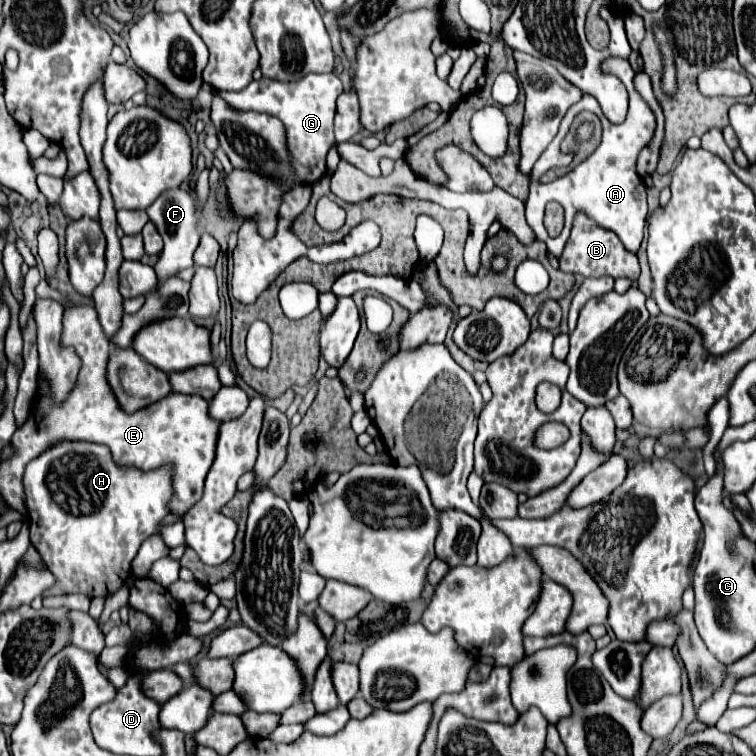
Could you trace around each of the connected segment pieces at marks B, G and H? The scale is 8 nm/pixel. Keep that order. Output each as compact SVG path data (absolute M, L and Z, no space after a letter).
M578 216L572 226L572 234L564 246L564 252L560 256L560 272L572 272L582 274L586 278L600 278L600 276L612 276L612 278L630 278L638 280L640 276L640 264L636 254L626 252L624 244L618 240L618 236L606 228L600 228L586 216Z
M308 74L298 82L276 82L276 80L254 80L240 92L218 92L234 108L254 108L266 114L274 114L286 126L288 150L294 156L296 172L300 182L314 184L326 172L326 154L334 144L334 116L336 100L342 94L342 82L336 74Z
M64 440L56 446L50 446L46 452L42 452L42 456L30 460L24 472L30 540L32 546L40 552L48 570L56 576L56 586L48 588L42 596L84 594L88 598L108 598L128 580L132 572L132 560L138 554L142 540L160 534L168 548L184 544L184 524L164 524L164 518L170 516L168 504L174 498L172 476L172 464L142 472L140 468L118 464L110 456L110 448L94 442Z

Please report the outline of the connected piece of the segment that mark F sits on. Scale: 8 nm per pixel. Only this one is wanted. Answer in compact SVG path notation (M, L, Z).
M168 188L154 200L148 208L146 214L150 222L158 228L160 236L164 238L164 250L160 252L160 258L154 266L160 282L174 276L178 270L192 268L194 266L194 252L200 244L200 218L196 210L196 194L190 188Z

